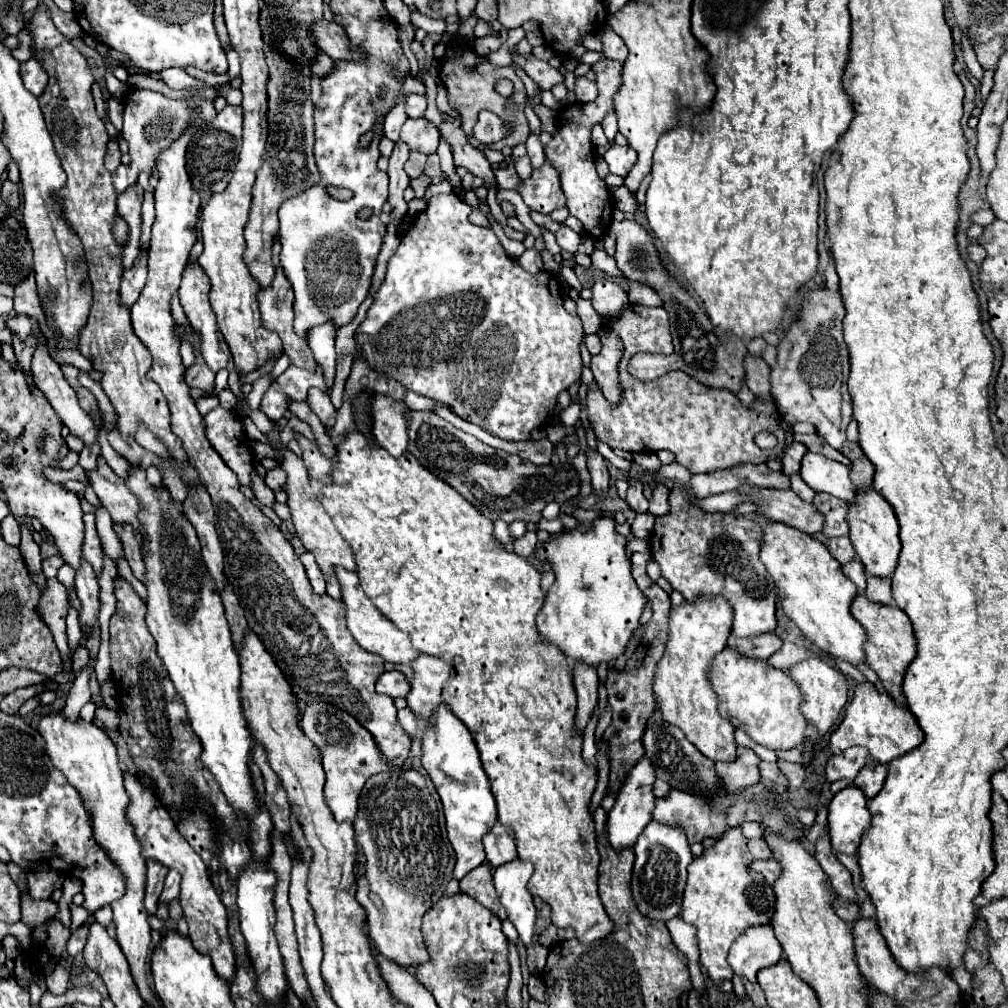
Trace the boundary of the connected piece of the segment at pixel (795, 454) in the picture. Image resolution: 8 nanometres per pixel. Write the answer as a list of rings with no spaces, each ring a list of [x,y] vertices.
[[[792,443],[786,447],[784,451],[784,457],[782,457],[782,465],[784,465],[784,475],[792,475],[792,473],[798,473],[800,469],[800,459],[804,457],[806,453],[806,445],[804,443]]]

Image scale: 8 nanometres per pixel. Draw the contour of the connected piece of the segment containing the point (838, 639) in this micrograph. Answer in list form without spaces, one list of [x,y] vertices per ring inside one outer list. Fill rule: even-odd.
[[[766,523],[762,527],[760,559],[774,579],[784,613],[820,651],[846,659],[852,665],[864,661],[864,627],[850,615],[850,605],[858,593],[856,585],[844,577],[840,563],[820,539],[784,523]]]

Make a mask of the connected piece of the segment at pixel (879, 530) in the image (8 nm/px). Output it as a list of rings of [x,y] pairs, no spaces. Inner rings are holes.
[[[874,487],[856,489],[854,501],[848,503],[846,521],[850,527],[848,537],[856,549],[856,557],[864,563],[866,571],[878,577],[890,577],[896,569],[902,545],[898,539],[898,519],[888,501],[882,499],[882,495]]]

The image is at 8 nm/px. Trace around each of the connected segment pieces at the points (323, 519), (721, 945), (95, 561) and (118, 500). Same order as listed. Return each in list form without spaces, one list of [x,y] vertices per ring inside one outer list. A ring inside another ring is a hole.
[[[274,425],[274,429],[270,433],[266,433],[266,437],[270,439],[272,449],[280,453],[278,465],[286,471],[286,495],[288,495],[288,507],[290,507],[290,515],[292,515],[292,523],[294,523],[296,535],[300,537],[300,541],[306,547],[306,551],[310,551],[316,557],[316,563],[318,563],[318,567],[320,567],[320,571],[322,571],[322,575],[326,579],[326,587],[328,587],[326,593],[332,595],[334,599],[340,599],[340,585],[338,585],[338,579],[334,575],[334,565],[342,565],[344,569],[352,569],[354,571],[356,563],[354,563],[352,549],[348,547],[344,537],[338,533],[338,529],[334,527],[330,515],[326,515],[326,509],[322,507],[322,503],[314,495],[302,457],[294,455],[292,451],[288,451],[286,445],[282,445],[280,435],[278,435],[278,425]]]
[[[728,829],[710,849],[706,849],[700,857],[694,857],[688,865],[688,881],[684,887],[684,901],[682,901],[682,919],[696,925],[698,933],[698,945],[700,945],[700,963],[706,969],[708,977],[718,985],[724,979],[732,979],[732,967],[728,965],[728,949],[730,945],[742,935],[746,927],[752,925],[764,925],[770,921],[770,915],[776,911],[776,897],[768,883],[764,883],[764,877],[750,869],[752,855],[746,847],[748,839],[742,835],[742,829]]]
[[[84,513],[84,545],[82,545],[82,555],[88,557],[88,561],[94,565],[94,571],[100,575],[102,573],[102,551],[100,551],[100,539],[96,533],[96,523],[94,523],[94,513]]]
[[[98,457],[98,465],[92,471],[86,471],[86,477],[98,495],[100,503],[112,515],[114,523],[130,523],[134,529],[140,527],[138,523],[138,503],[136,497],[124,487],[124,481],[106,465],[102,457]]]

